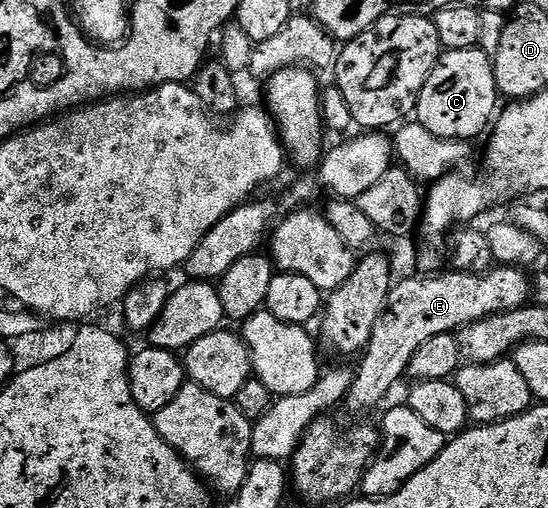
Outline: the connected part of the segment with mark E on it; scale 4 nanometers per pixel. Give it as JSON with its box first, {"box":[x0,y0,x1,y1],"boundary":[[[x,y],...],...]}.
{"box":[345,266,532,412],"boundary":[[[495,266],[481,274],[446,271],[414,274],[411,280],[399,279],[391,288],[380,322],[376,322],[370,345],[361,357],[362,365],[357,365],[345,407],[354,412],[376,407],[397,386],[398,379],[409,373],[412,357],[428,338],[436,338],[436,334],[454,334],[489,316],[525,308],[532,296],[531,277],[526,277],[518,266]]]}

